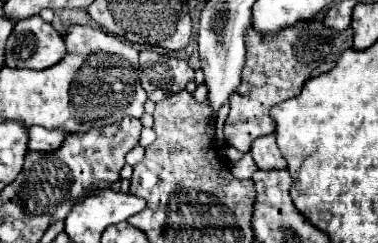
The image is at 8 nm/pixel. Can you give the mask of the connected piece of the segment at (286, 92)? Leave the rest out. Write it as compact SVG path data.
M315 20L297 22L295 26L289 26L277 34L259 34L249 28L245 32L247 62L241 76L243 86L231 96L231 112L223 126L227 144L239 152L249 152L255 138L271 134L275 130L275 122L269 116L271 106L297 96L305 80L331 70L339 56L351 48L351 38L353 32L349 28L343 32L333 32Z

